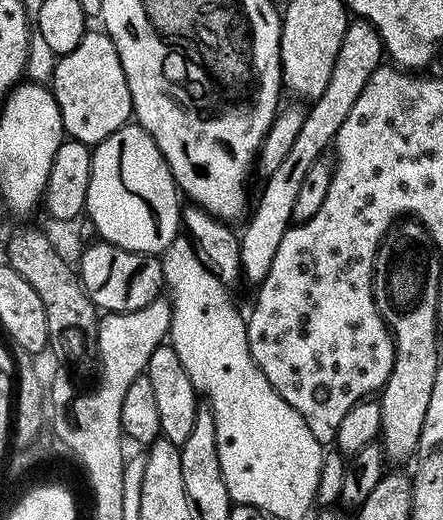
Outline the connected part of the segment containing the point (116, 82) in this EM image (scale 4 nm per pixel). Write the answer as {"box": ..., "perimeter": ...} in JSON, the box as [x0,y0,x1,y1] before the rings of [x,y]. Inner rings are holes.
{"box":[52,30,134,144],"perimeter":[[[87,30],[80,45],[57,60],[52,90],[60,109],[63,132],[76,141],[100,144],[116,133],[116,129],[131,122],[134,106],[128,93],[128,81],[116,53],[116,45],[112,45],[105,30]]]}

